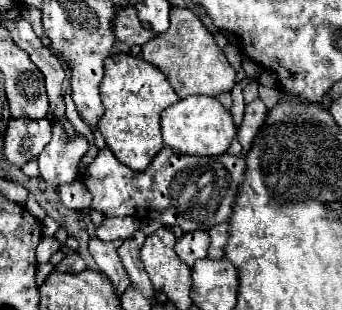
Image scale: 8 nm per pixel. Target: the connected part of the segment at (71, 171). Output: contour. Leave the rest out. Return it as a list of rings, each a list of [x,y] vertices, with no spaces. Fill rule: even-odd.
[[[62,123],[52,125],[52,141],[38,155],[40,175],[46,183],[58,187],[72,183],[78,177],[78,163],[88,151],[88,141],[82,135],[68,137]]]

